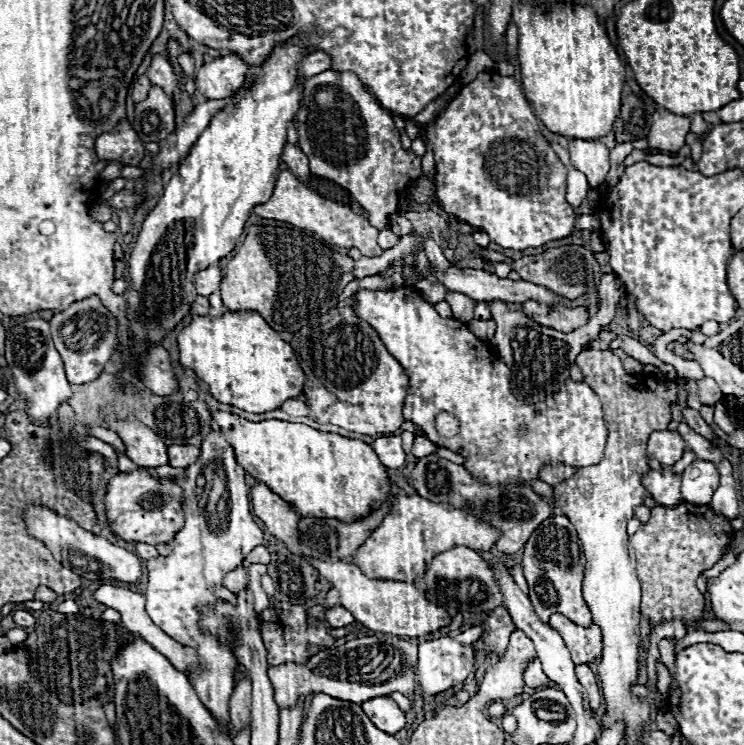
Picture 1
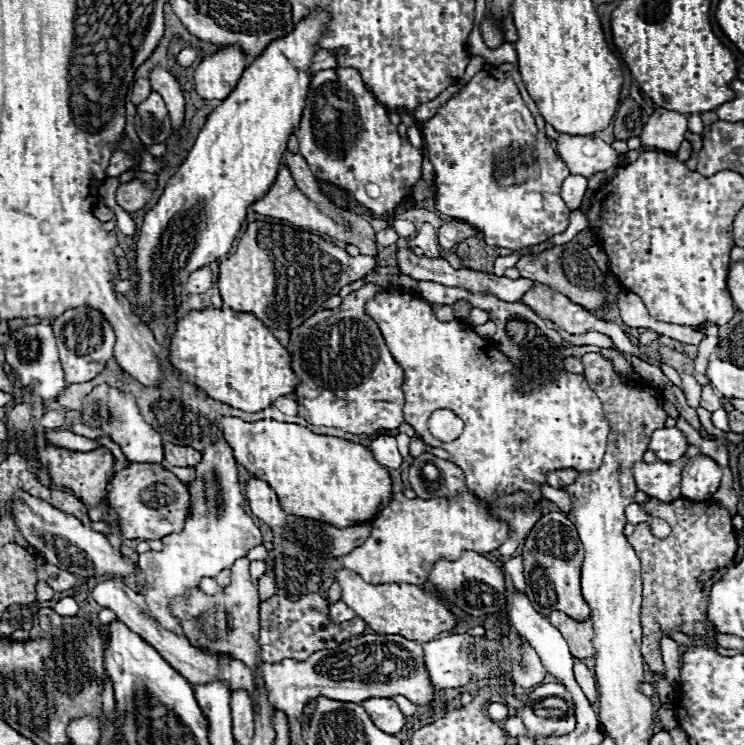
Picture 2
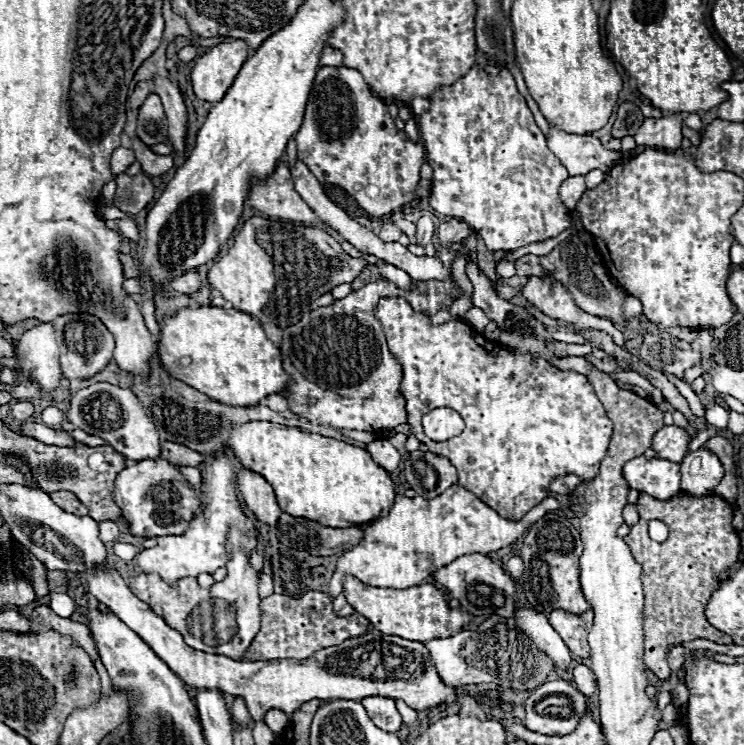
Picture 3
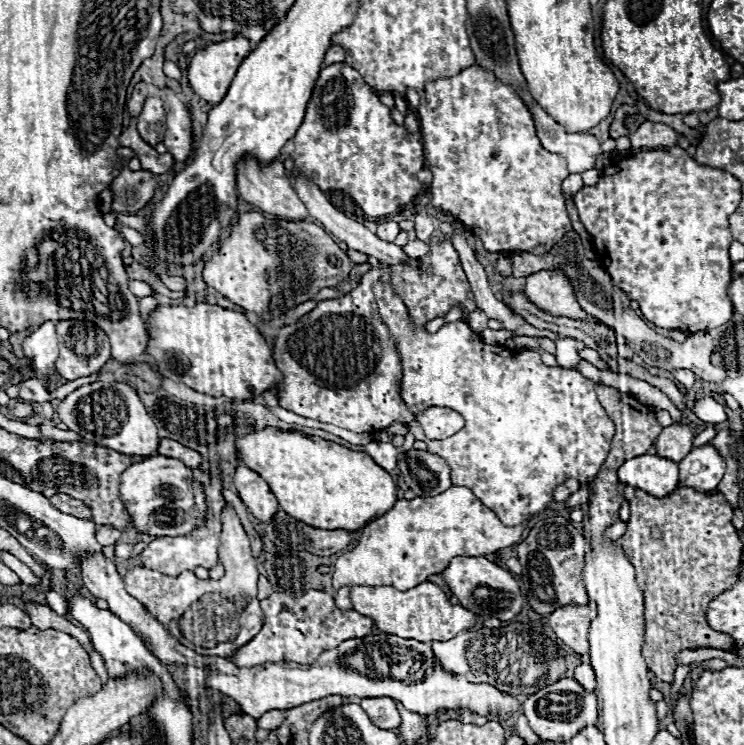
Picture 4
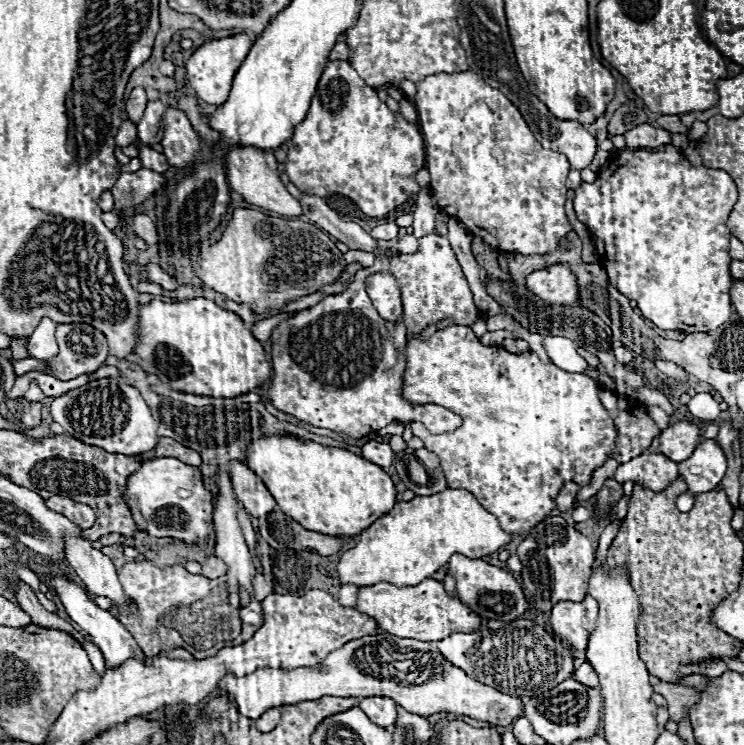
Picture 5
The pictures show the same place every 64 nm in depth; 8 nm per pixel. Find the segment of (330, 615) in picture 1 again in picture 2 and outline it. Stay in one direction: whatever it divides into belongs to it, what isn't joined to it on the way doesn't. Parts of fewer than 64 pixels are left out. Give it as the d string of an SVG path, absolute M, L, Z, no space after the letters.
M338 600L336 604L330 606L330 612L328 612L328 618L334 622L334 624L342 624L342 622L348 622L354 618L354 612L342 602Z

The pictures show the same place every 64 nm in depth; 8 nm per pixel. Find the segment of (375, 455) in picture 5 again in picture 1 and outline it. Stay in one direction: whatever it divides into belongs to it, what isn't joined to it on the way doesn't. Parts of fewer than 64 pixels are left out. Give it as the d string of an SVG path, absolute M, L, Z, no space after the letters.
M380 436L374 440L372 448L376 450L380 462L386 468L402 468L406 454L402 450L402 438L400 436Z

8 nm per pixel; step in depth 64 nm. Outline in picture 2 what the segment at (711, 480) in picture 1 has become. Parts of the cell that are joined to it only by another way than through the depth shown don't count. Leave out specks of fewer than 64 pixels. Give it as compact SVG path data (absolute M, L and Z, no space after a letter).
M696 454L682 470L682 496L692 502L706 502L718 490L720 478L720 466L712 458Z

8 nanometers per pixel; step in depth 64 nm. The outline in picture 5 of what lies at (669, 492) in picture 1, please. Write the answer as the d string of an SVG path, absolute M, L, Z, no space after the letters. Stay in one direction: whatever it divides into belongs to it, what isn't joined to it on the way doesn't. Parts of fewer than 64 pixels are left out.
M650 452L632 458L626 464L620 464L614 472L616 482L620 484L634 482L652 492L666 490L676 478L678 478L678 464L668 460L664 454L650 454Z

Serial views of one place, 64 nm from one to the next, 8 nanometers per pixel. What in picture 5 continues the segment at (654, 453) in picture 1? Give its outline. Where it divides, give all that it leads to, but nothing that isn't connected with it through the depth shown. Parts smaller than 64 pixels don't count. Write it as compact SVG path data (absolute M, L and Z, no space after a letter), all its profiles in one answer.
M676 422L672 426L668 426L666 430L662 430L658 442L658 450L660 454L668 456L674 462L682 462L686 460L694 448L698 446L698 426L690 424L690 422Z

